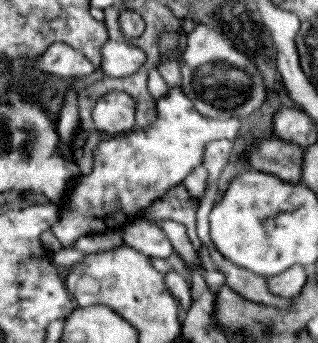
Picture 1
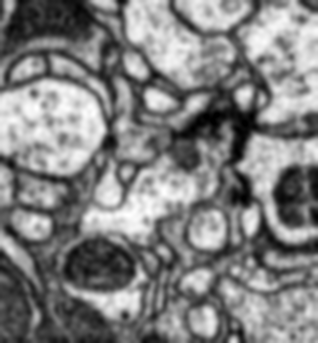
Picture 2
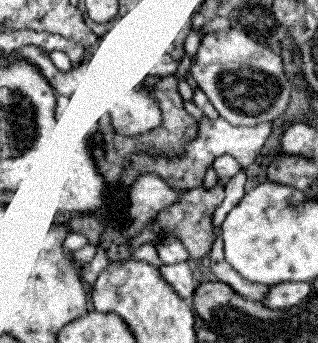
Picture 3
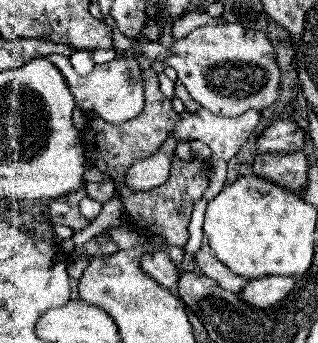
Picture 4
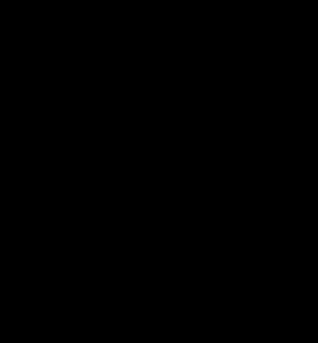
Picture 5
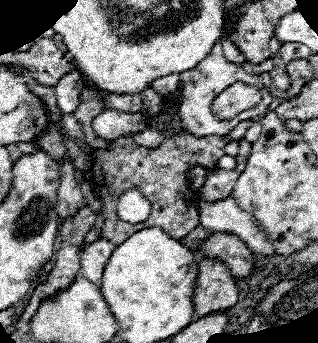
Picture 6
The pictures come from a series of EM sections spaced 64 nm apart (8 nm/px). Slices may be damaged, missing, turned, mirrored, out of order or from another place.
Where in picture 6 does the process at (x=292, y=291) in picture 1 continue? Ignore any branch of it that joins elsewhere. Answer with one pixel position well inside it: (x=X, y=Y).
(x=77, y=317)

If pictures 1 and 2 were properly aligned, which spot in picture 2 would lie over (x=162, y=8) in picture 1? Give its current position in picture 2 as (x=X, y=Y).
(x=170, y=335)

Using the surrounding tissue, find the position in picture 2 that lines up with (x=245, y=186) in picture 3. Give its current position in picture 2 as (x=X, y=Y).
(x=91, y=173)

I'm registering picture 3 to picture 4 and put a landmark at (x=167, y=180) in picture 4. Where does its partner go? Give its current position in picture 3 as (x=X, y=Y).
(x=189, y=192)

